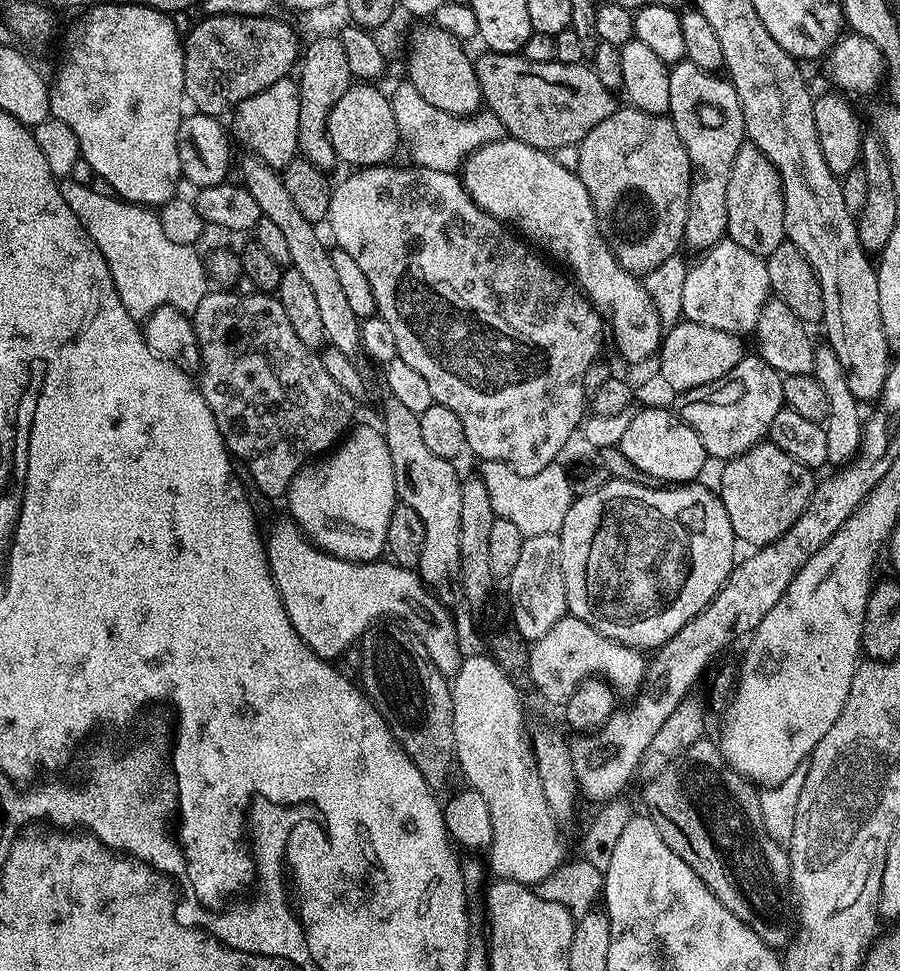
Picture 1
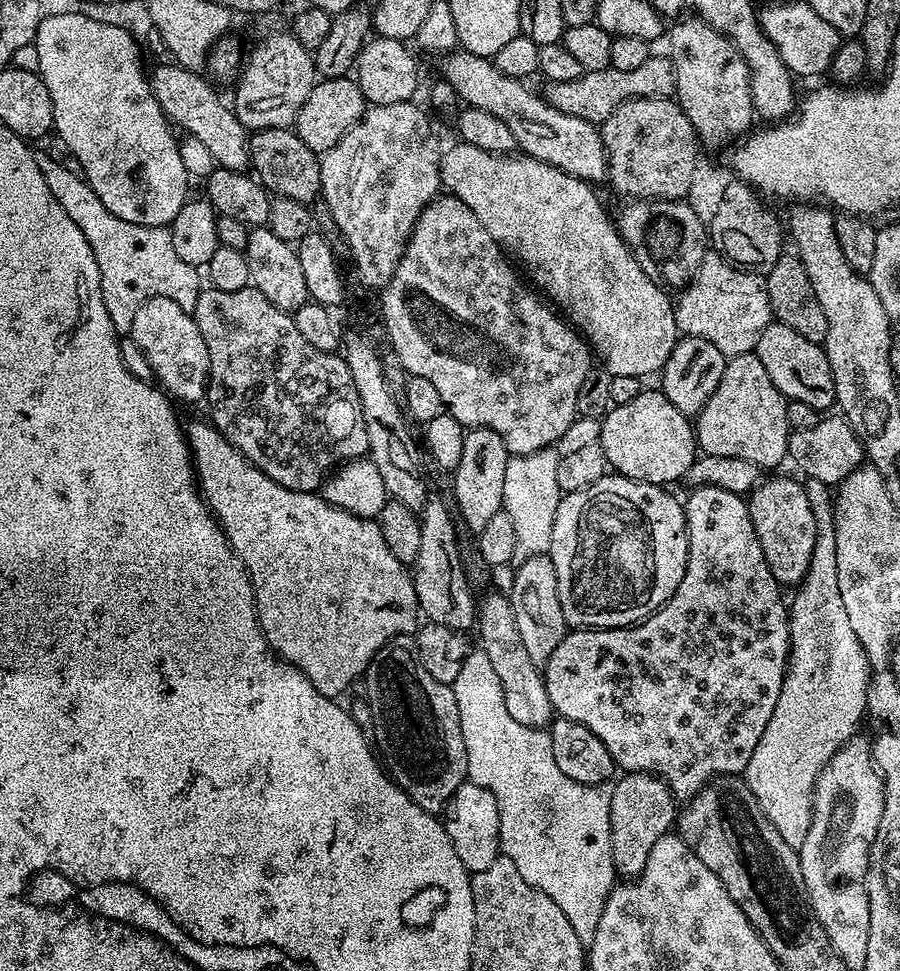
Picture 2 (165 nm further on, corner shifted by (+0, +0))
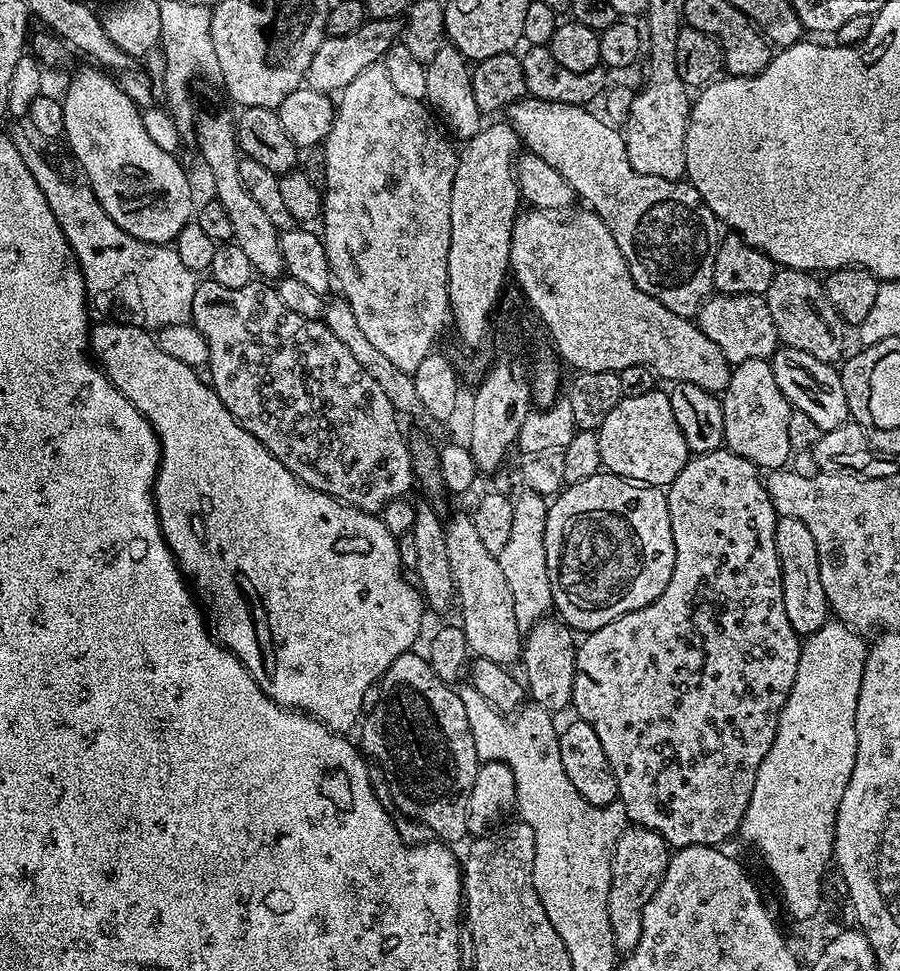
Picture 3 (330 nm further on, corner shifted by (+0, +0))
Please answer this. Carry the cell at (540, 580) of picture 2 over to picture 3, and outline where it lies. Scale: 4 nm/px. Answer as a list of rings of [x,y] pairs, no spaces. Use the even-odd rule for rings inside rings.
[[[545,618],[527,629],[522,640],[522,665],[524,664],[525,676],[523,679],[526,681],[527,695],[531,703],[538,704],[553,714],[559,714],[564,707],[567,709],[572,703],[578,647],[577,637],[572,636],[575,636],[573,629],[563,620]]]

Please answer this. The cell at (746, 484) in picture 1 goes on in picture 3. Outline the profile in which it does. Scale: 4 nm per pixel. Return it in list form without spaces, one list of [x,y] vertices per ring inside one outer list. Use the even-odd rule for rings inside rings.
[[[782,516],[776,522],[774,546],[778,550],[786,618],[790,618],[790,626],[794,626],[797,636],[807,638],[830,619],[826,590],[822,590],[822,574],[818,574],[818,549],[814,546],[814,534],[810,534],[798,518]]]

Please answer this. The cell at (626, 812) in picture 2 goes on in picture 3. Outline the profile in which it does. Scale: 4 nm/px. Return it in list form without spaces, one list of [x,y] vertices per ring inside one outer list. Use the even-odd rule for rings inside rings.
[[[629,826],[618,838],[610,862],[610,894],[606,902],[617,953],[627,954],[634,950],[634,946],[638,946],[638,938],[642,934],[644,907],[646,902],[650,902],[666,874],[669,855],[668,843],[649,828]]]

